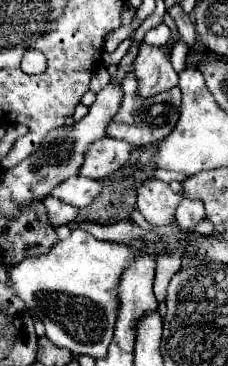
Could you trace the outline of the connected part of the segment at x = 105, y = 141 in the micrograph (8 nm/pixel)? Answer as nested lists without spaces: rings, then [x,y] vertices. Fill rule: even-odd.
[[[106,135],[96,143],[92,143],[90,149],[86,151],[84,165],[80,167],[80,175],[90,179],[102,179],[114,173],[118,167],[122,167],[128,161],[130,151],[132,147],[126,141],[118,141]]]

